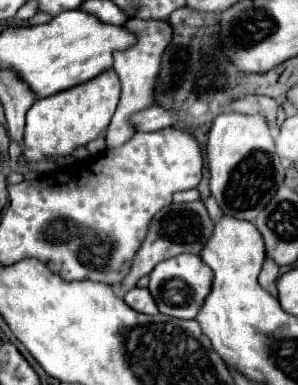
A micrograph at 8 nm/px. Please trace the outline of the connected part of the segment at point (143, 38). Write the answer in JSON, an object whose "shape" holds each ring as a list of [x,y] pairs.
{"shape":[[[129,19],[125,29],[131,29],[137,35],[137,43],[131,45],[125,51],[113,53],[113,69],[117,71],[121,79],[121,99],[117,105],[117,111],[111,119],[111,125],[107,127],[107,147],[119,147],[123,145],[135,131],[129,125],[129,115],[135,111],[141,111],[153,103],[153,87],[157,81],[157,73],[161,67],[161,53],[171,41],[171,27],[167,21],[143,21],[143,19]]]}

